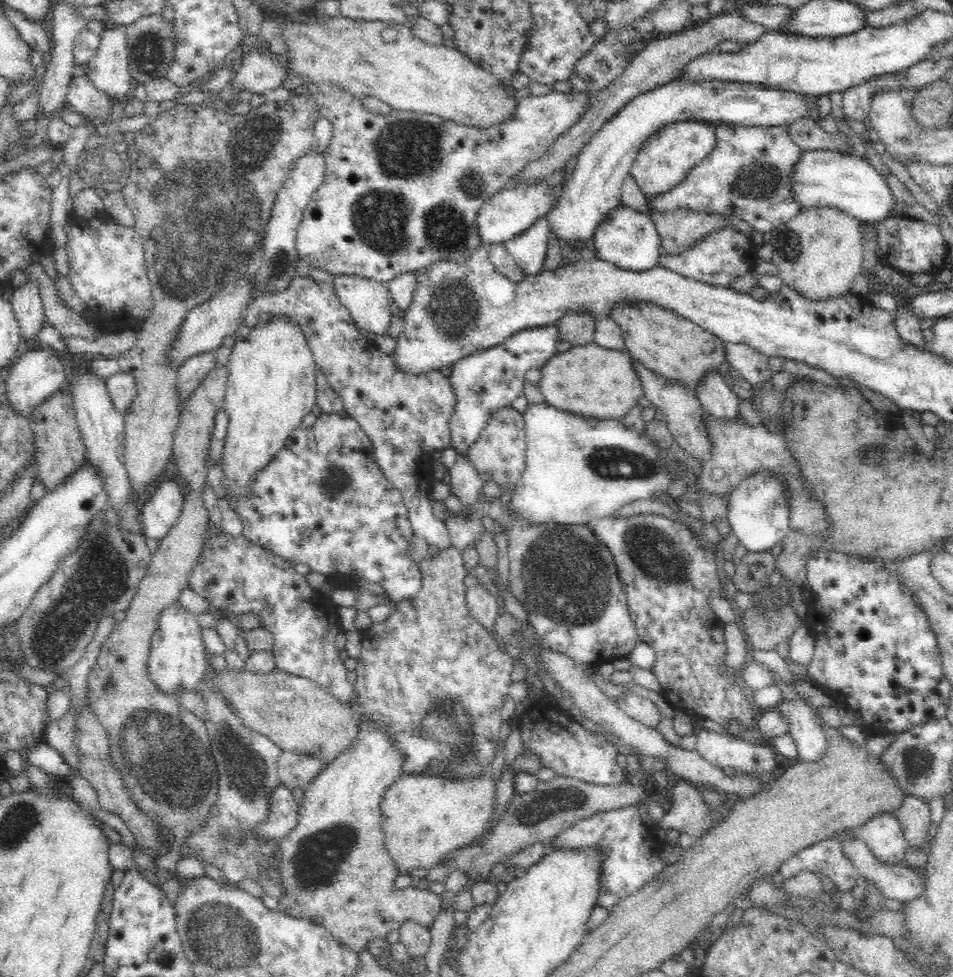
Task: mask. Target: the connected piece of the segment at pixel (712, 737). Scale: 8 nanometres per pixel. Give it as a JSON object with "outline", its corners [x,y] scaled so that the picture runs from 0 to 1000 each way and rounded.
{"outline":[[[736,745],[730,771],[741,780],[756,785],[767,784],[781,791],[802,794],[815,788],[814,771],[807,764],[791,763],[764,751],[753,751]]]}

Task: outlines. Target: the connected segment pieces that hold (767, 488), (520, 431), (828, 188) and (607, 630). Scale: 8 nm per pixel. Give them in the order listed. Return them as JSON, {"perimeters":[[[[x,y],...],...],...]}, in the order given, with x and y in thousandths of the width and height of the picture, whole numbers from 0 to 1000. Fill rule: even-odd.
{"perimeters":[[[[803,481],[780,489],[763,508],[761,533],[766,538],[766,546],[774,551],[774,558],[781,559],[786,565],[814,566],[830,544],[827,538],[826,508],[820,495],[815,495]]],[[[530,417],[516,424],[516,430],[510,434],[510,438],[488,465],[488,469],[502,484],[516,489],[525,499],[534,495],[538,502],[547,481],[551,478],[552,458],[550,425],[537,417]]],[[[852,154],[845,156],[836,171],[836,178],[833,181],[834,199],[836,205],[845,214],[867,213],[878,217],[885,217],[890,221],[897,223],[902,228],[917,229],[934,222],[952,221],[948,216],[943,216],[943,206],[940,204],[936,192],[928,184],[928,180],[913,168],[911,164],[890,160],[881,156],[872,156],[871,154]]],[[[525,512],[499,514],[499,527],[506,527],[522,532],[533,551],[534,588],[536,607],[546,615],[554,636],[569,656],[582,667],[598,672],[603,680],[630,682],[633,678],[643,678],[646,675],[659,673],[668,661],[667,644],[661,634],[658,610],[651,593],[646,590],[646,578],[642,568],[633,557],[626,554],[620,540],[614,537],[571,536],[551,540],[547,534],[536,532],[533,517],[527,517]]]]}

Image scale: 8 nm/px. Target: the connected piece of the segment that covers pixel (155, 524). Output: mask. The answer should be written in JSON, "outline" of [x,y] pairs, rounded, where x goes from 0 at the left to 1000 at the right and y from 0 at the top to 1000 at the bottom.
{"outline":[[[183,489],[166,492],[162,504],[148,514],[150,549],[168,553],[187,532],[193,520],[194,506]]]}

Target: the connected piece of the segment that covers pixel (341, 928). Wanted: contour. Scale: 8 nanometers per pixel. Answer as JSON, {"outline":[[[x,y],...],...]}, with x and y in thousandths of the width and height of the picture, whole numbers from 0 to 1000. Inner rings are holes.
{"outline":[[[378,739],[375,759],[357,775],[350,776],[332,791],[318,807],[319,815],[312,825],[312,840],[296,858],[291,859],[289,893],[298,917],[291,928],[308,940],[323,940],[339,948],[353,961],[354,967],[366,974],[380,974],[391,960],[405,959],[411,952],[420,952],[426,942],[433,942],[445,950],[453,950],[460,936],[467,928],[458,913],[449,911],[417,912],[413,901],[417,884],[408,877],[400,852],[399,820],[403,810],[418,798],[421,778],[411,767],[405,750],[398,741]]]}

